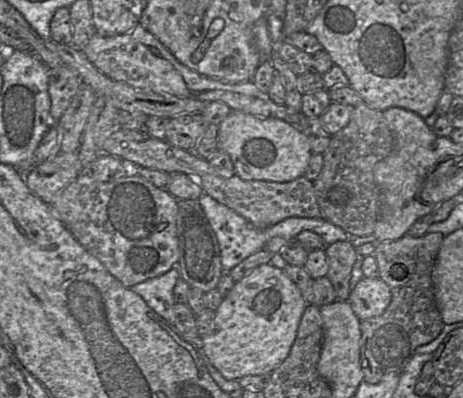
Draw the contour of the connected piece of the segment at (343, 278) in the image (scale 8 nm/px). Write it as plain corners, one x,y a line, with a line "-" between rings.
337,241
325,247
329,270
327,278
336,293
337,301
348,301
353,265
358,259
356,248
348,241

